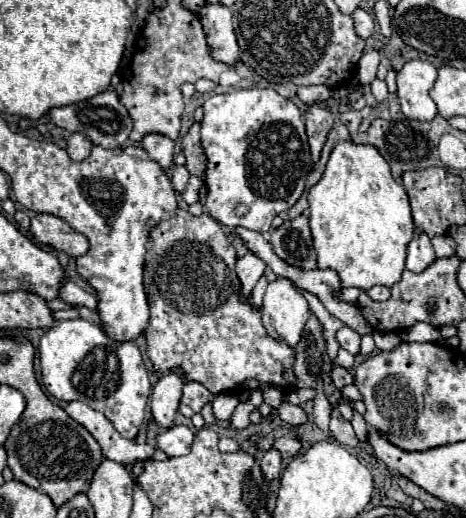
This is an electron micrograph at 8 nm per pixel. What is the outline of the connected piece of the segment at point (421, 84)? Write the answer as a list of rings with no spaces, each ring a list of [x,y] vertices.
[[[410,60],[398,72],[398,100],[402,114],[412,120],[432,120],[438,110],[428,90],[434,86],[436,68],[430,62]]]

